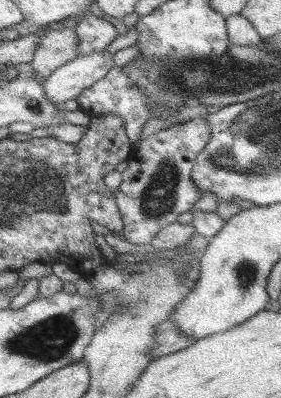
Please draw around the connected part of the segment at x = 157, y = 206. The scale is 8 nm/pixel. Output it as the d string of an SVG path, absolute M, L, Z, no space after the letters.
M199 118L180 124L175 123L166 129L144 136L144 139L139 143L139 147L128 153L126 157L127 168L121 172L119 187L113 194L122 219L121 231L116 235L127 243L145 245L152 241L154 234L157 234L164 225L175 222L179 213L185 213L187 209L193 209L192 205L201 197L201 193L193 185L191 168L196 155L203 149L209 138L209 126Z

